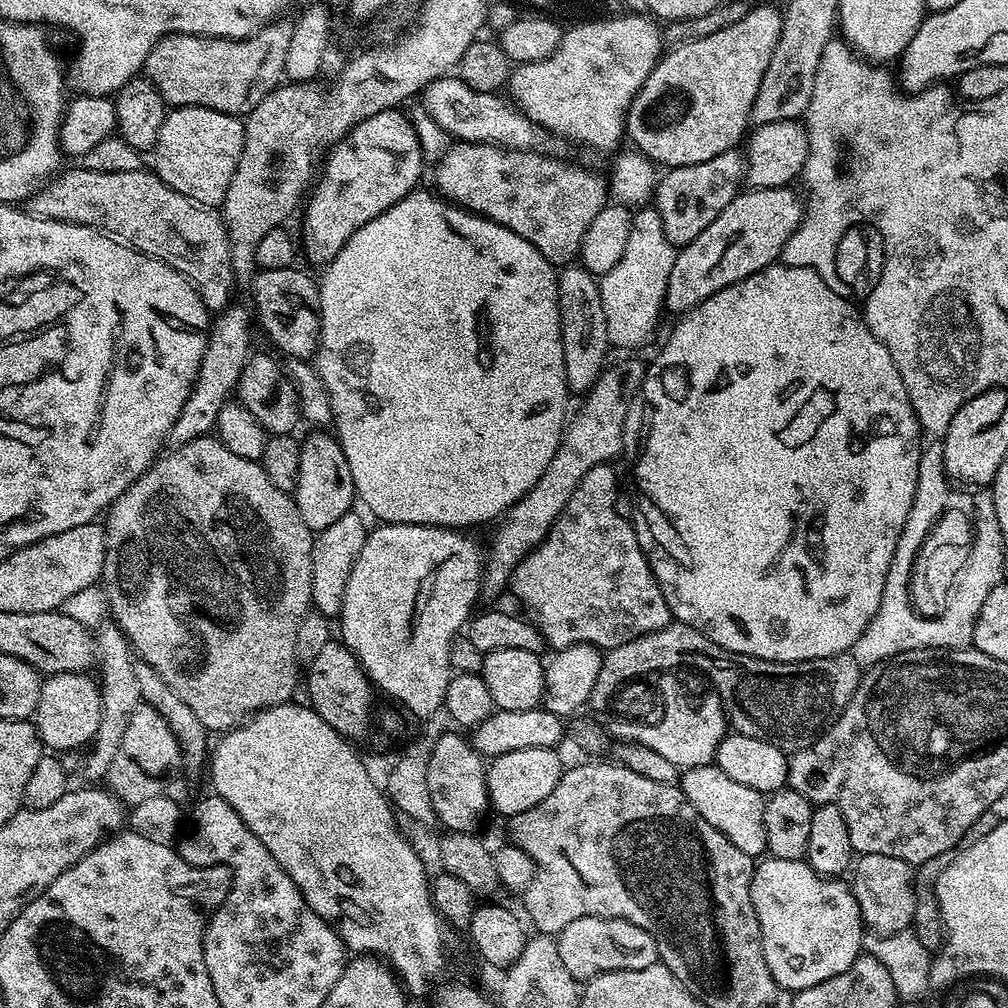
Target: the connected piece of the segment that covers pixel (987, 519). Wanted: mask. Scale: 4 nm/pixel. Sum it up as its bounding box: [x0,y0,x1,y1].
[850,442,1006,666]

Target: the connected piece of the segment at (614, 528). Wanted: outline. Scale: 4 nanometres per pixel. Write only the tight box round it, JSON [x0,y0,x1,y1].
[510,463,673,650]

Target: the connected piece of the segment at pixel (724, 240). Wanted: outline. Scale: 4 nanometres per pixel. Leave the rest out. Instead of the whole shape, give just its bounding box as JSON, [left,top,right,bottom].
[664,187,804,314]

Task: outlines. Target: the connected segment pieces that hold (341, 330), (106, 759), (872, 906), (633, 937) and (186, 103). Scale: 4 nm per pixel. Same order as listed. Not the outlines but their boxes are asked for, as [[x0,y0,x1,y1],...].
[[314,191,570,530],[80,623,142,784],[850,854,916,936],[555,916,659,982],[143,21,293,118]]

